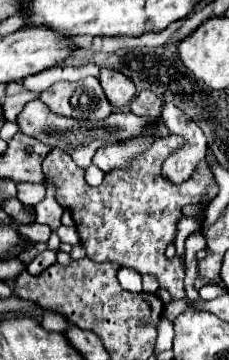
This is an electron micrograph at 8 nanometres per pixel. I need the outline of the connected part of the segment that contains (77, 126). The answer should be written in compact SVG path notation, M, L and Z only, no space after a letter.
M33 99L25 105L25 109L17 117L17 125L19 125L21 133L35 137L39 141L45 141L49 147L65 149L73 157L77 167L81 167L81 169L87 169L91 165L95 151L99 147L103 147L105 143L125 141L125 139L135 137L137 133L147 133L147 127L149 127L149 133L153 133L153 137L157 137L157 139L169 135L169 131L165 129L163 123L151 121L149 117L137 117L133 113L111 113L103 121L81 121L81 119L71 119L71 117L61 117L61 115L51 113L45 107L45 103L39 99Z

